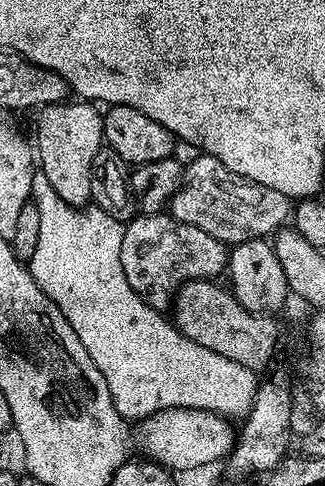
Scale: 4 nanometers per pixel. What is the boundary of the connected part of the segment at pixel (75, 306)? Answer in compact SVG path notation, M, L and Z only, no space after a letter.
M40 174L34 175L32 199L39 210L39 242L35 254L27 261L29 273L35 278L39 290L59 306L63 318L71 322L71 330L79 334L83 350L91 354L91 362L99 366L111 390L115 410L130 422L144 421L147 416L154 416L164 408L198 408L214 412L226 418L244 417L253 406L259 378L256 373L247 370L247 366L233 364L231 358L207 350L191 342L174 326L172 319L165 312L157 312L127 282L123 274L121 247L125 229L122 221L111 218L102 208L96 206L74 206L63 202L55 194L51 182Z

